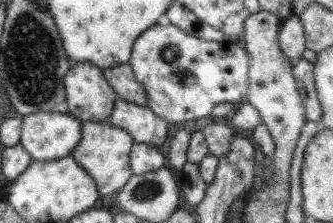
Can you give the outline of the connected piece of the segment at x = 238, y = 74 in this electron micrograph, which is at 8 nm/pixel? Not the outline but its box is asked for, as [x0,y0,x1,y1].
[129,24,251,125]

